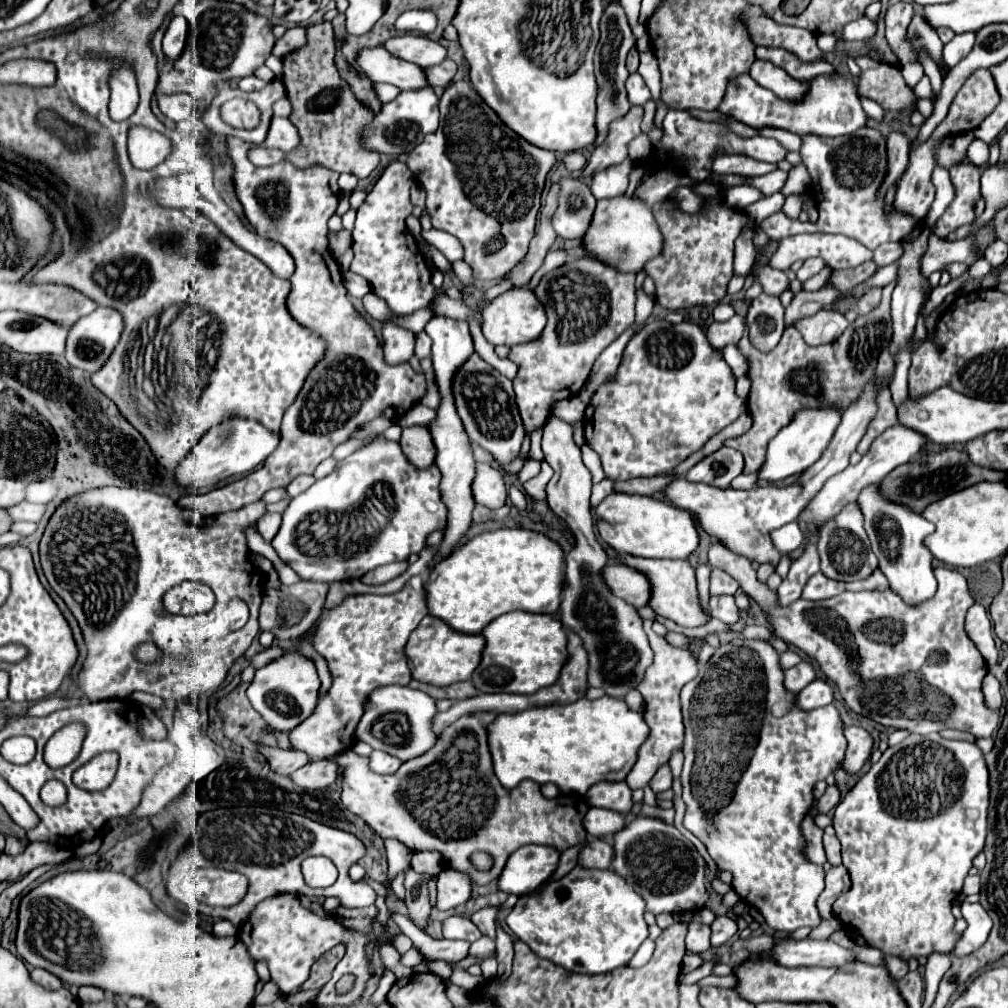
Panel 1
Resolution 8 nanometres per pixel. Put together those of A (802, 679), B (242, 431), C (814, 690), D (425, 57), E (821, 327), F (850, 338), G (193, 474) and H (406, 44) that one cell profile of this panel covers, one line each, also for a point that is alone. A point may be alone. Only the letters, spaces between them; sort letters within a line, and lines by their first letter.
A
B G
C
D H
E
F

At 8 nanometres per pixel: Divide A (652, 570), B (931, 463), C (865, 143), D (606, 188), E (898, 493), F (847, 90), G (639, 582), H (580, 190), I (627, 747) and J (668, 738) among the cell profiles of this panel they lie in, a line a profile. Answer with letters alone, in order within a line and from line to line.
A
B E
C
D
F
G
H
I
J

